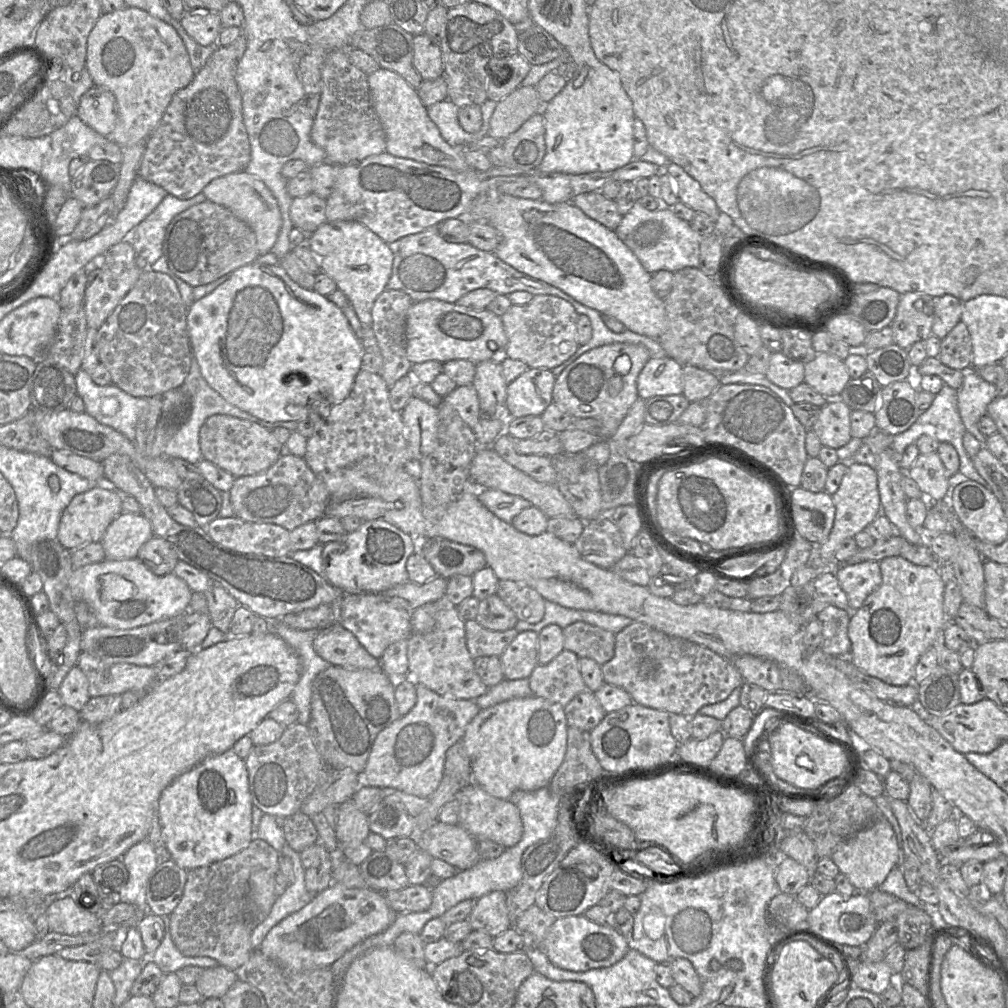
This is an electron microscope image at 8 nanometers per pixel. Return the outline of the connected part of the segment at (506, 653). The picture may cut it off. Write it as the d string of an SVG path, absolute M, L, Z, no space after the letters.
M531 630L518 633L500 655L506 680L529 678L538 665L538 634Z

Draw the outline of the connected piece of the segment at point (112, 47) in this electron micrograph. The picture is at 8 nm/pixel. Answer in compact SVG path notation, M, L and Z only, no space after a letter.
M130 6L112 13L103 13L98 19L88 37L86 68L94 86L110 90L115 97L116 124L107 138L121 148L145 142L161 121L174 95L188 86L196 74L187 48L178 32L147 11Z

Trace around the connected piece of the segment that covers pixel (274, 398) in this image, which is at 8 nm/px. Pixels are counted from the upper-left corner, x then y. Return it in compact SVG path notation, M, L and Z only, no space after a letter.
M253 262L234 270L228 279L210 294L194 301L187 311L187 329L194 357L200 367L203 378L209 386L222 396L228 403L268 422L296 421L300 422L314 408L314 401L326 399L327 403L319 403L318 415L322 410L328 411L331 406L342 402L350 393L354 380L362 368L363 346L352 330L343 310L313 289L304 289L294 282L280 265L265 265Z

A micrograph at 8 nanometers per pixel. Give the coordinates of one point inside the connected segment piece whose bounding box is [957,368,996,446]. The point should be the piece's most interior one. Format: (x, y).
(975, 394)

